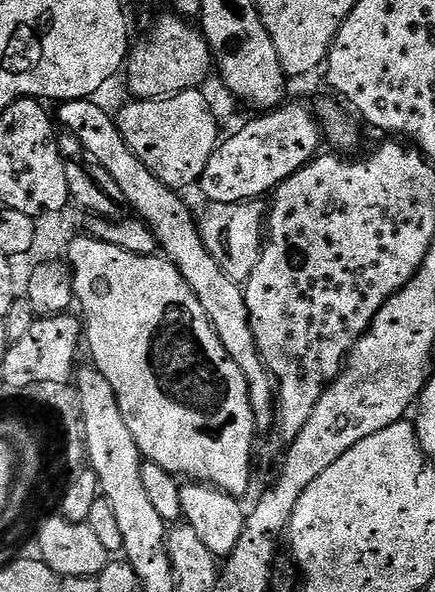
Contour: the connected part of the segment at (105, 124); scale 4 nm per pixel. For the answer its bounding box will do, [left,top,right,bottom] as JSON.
[58,99,277,432]

